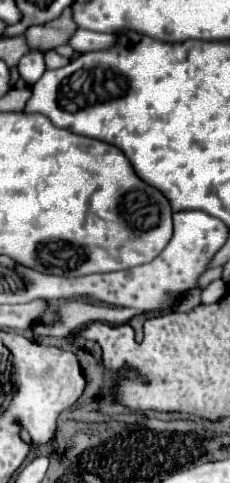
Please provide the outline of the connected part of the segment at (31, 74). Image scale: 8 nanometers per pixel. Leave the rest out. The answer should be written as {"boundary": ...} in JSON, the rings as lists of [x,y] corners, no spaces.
{"boundary":[[[31,48],[21,60],[19,60],[19,76],[27,82],[27,84],[35,84],[41,74],[45,72],[45,60],[43,60],[43,50],[41,48]]]}

